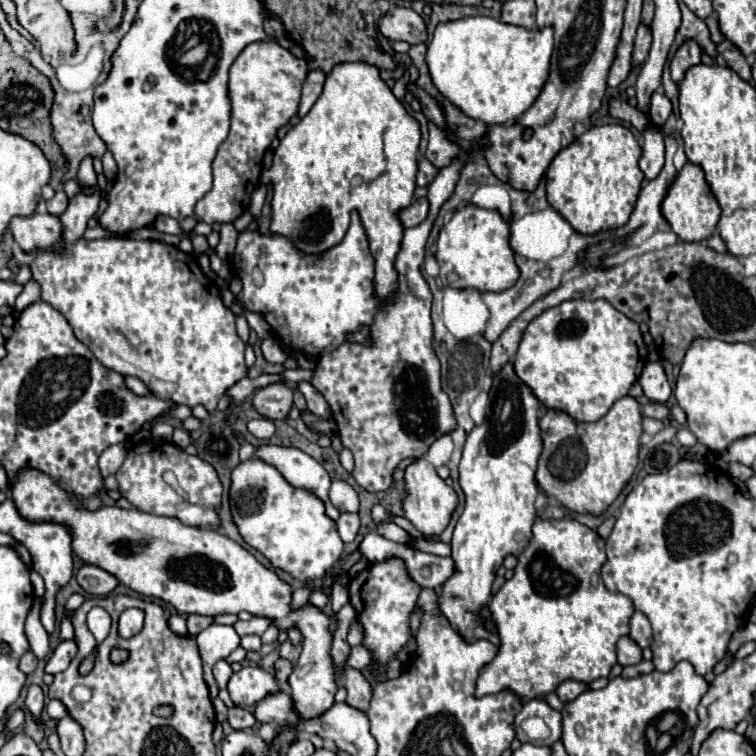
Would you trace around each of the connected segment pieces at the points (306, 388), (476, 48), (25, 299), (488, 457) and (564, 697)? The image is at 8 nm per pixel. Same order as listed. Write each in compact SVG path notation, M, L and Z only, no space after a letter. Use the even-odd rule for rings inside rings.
M301 382L301 384L299 384L299 390L303 392L303 396L305 396L305 400L307 400L307 406L309 406L309 410L311 410L315 416L319 416L319 418L323 418L323 420L329 420L329 418L331 418L331 408L329 408L329 404L323 400L323 396L321 396L319 392L315 392L315 388L313 388L309 382Z
M489 16L441 22L427 46L427 66L437 90L467 116L485 124L517 120L541 94L549 78L553 28L529 30Z
M27 282L25 284L25 288L23 288L23 292L17 296L17 300L15 300L15 304L13 304L13 310L11 310L11 314L15 316L15 312L21 312L21 310L25 310L27 306L31 306L33 302L37 302L41 296L39 296L39 284L35 284L35 282Z
M509 360L493 378L485 422L471 430L463 448L459 484L467 504L451 540L455 574L437 590L437 594L443 616L465 640L485 638L500 646L499 636L487 632L477 614L491 598L491 584L503 558L507 554L519 554L527 546L527 540L531 540L531 524L535 522L533 504L539 494L535 470L543 448L539 406L533 390L521 382Z
M565 680L565 682L559 684L559 688L555 690L555 694L559 696L561 702L571 702L571 700L575 700L575 696L579 696L579 694L585 692L585 690L589 690L589 688L587 688L587 684L583 684L583 682Z

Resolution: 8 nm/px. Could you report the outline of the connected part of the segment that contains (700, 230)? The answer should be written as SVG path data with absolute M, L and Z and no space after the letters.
M685 164L685 168L677 174L675 182L669 188L667 198L663 200L663 216L667 218L673 232L683 242L701 242L701 240L707 240L715 232L719 216L721 216L721 208L705 180L705 172L701 166Z

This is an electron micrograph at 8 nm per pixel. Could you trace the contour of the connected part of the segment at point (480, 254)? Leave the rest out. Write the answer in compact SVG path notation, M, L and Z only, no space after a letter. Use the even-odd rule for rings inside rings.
M465 204L455 210L453 218L443 226L437 240L439 280L453 288L479 288L481 292L501 292L511 288L519 278L515 254L509 246L509 222L497 210Z

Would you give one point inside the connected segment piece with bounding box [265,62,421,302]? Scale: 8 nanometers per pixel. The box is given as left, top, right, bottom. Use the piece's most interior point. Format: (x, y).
(357, 126)

